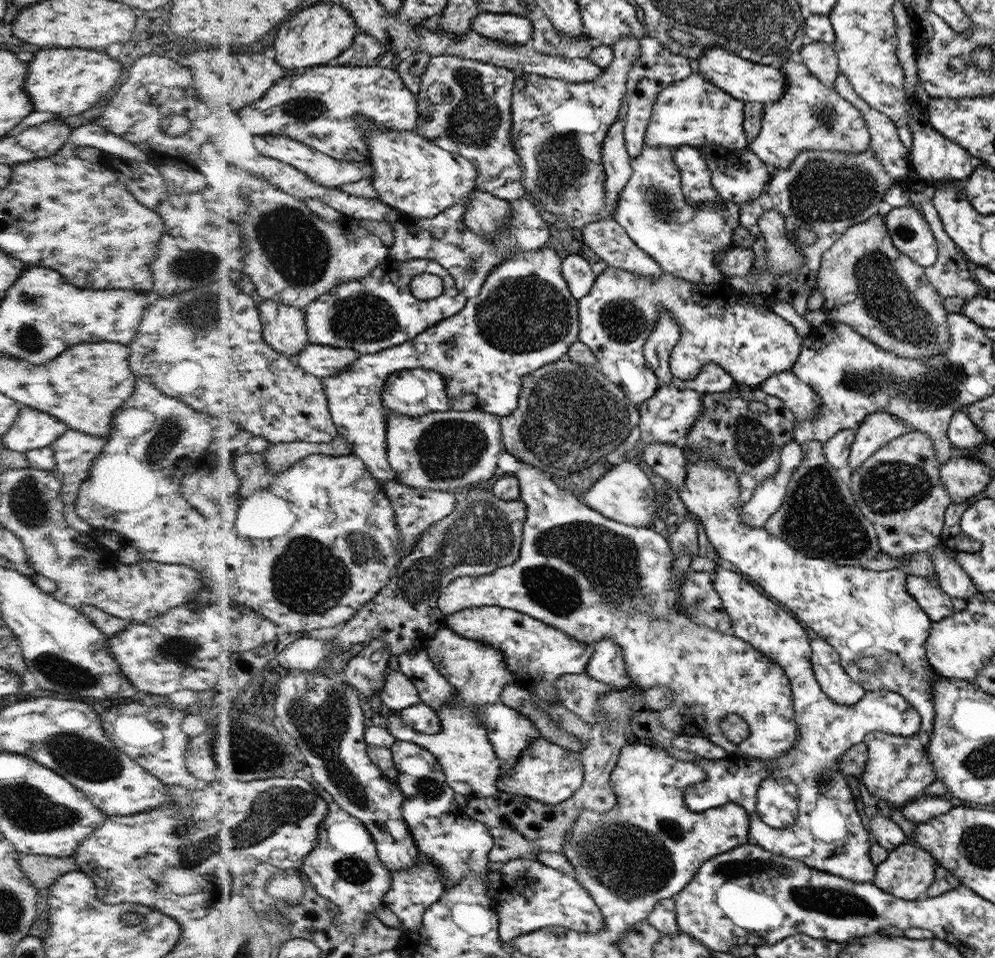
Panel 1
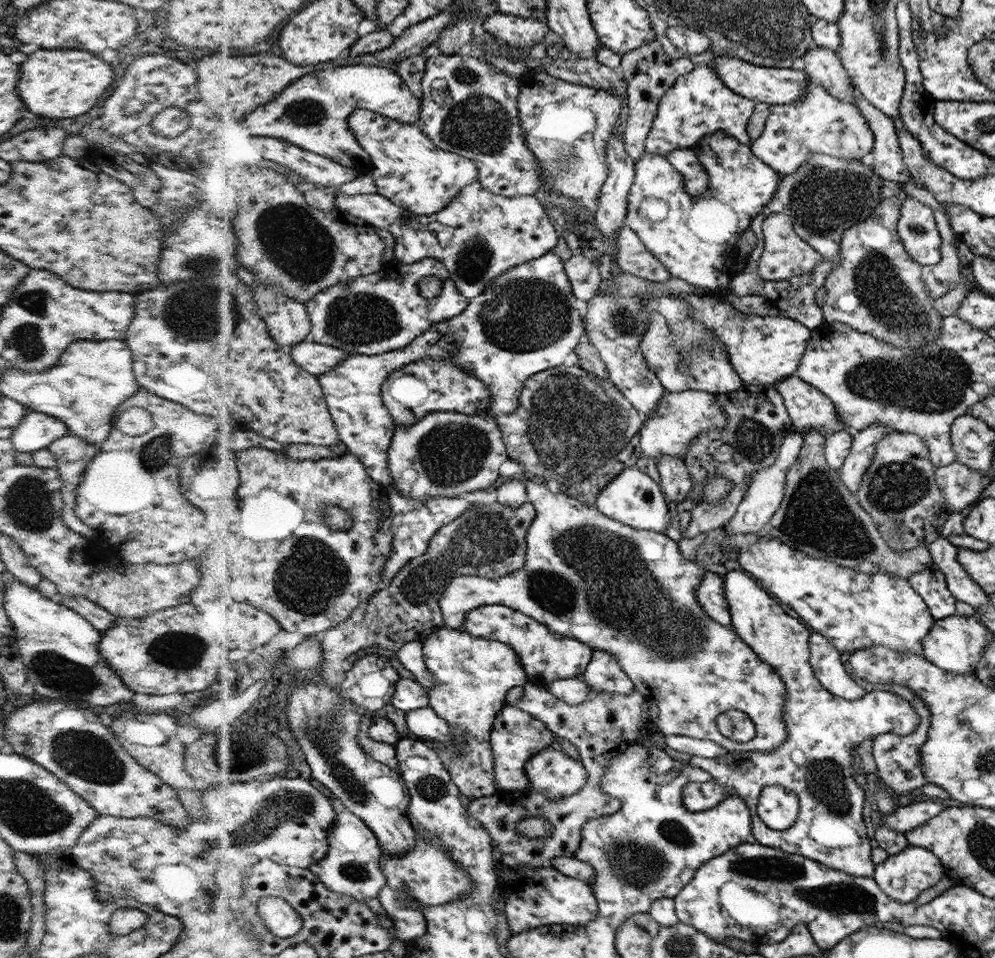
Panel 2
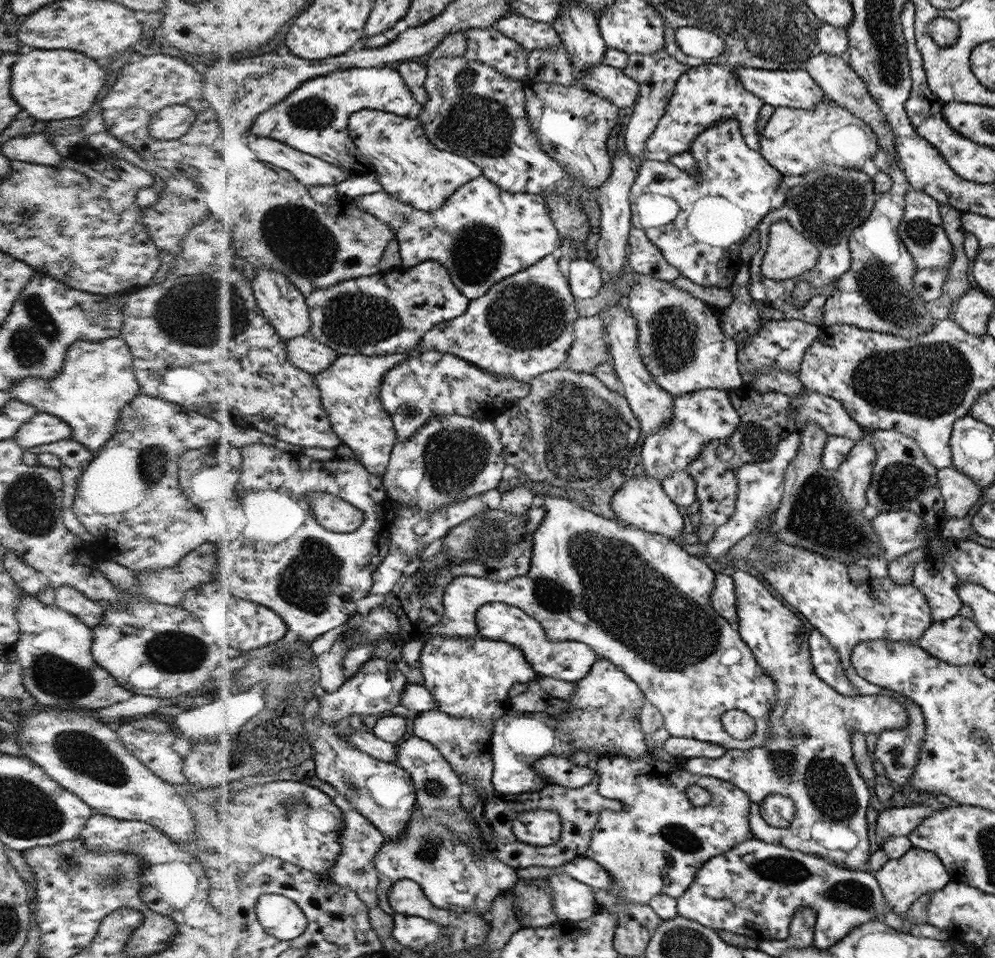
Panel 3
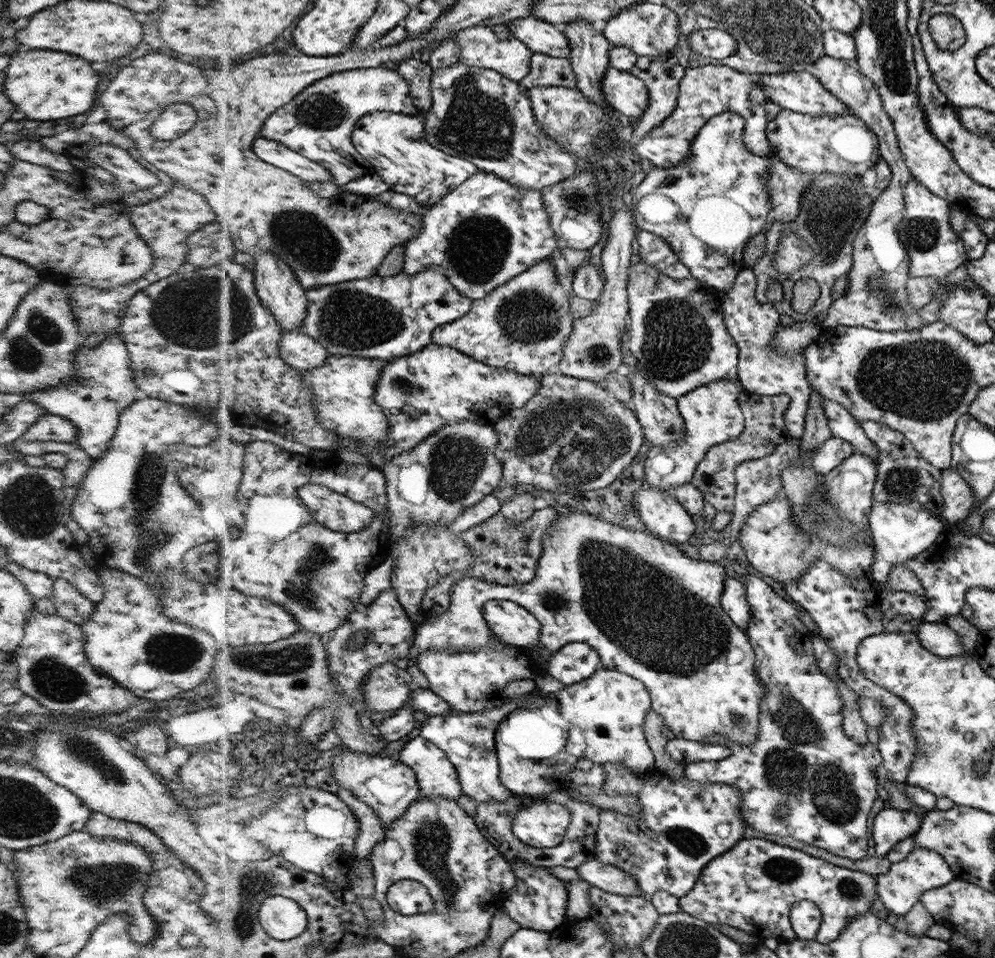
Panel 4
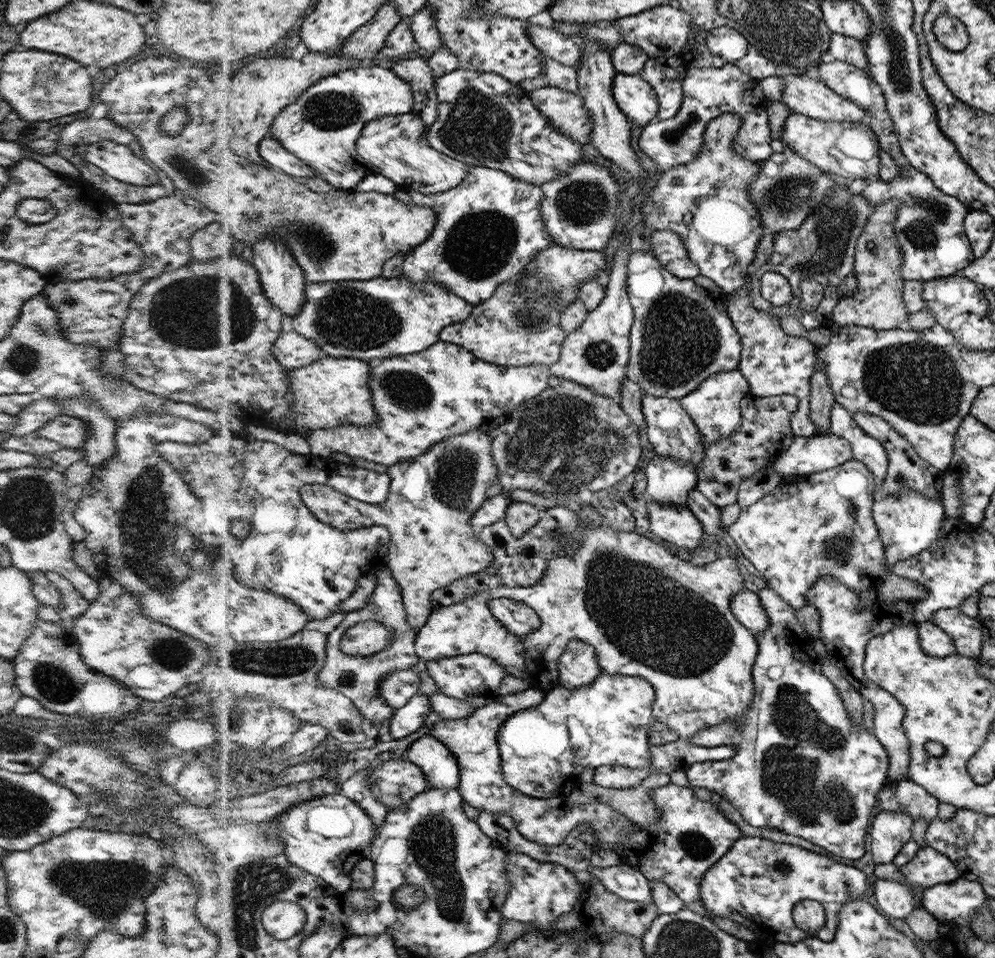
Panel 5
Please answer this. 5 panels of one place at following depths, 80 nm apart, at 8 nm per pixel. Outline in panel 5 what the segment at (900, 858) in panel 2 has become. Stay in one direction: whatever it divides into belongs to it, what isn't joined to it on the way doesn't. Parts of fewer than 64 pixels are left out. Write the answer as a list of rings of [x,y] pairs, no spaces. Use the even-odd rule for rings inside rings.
[[[920,847],[916,858],[900,867],[900,870],[909,884],[925,889],[962,876],[962,871],[950,859],[931,847]],[[879,878],[874,883],[874,896],[878,908],[888,914],[890,920],[904,919],[915,909],[913,888],[906,883]]]

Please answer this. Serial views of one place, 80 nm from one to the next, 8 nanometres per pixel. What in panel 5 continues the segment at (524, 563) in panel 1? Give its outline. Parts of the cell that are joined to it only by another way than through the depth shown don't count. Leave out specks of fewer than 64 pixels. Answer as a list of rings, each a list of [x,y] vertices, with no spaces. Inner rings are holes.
[[[581,526],[581,541],[571,556],[558,555],[547,562],[546,576],[534,586],[479,588],[458,604],[439,608],[430,622],[417,634],[418,654],[426,660],[440,660],[472,653],[494,657],[510,675],[527,680],[532,688],[544,692],[560,687],[559,658],[571,640],[587,641],[595,647],[602,673],[642,676],[654,687],[654,720],[666,724],[680,739],[696,736],[708,727],[716,727],[744,717],[756,695],[753,667],[759,656],[759,643],[746,625],[731,611],[731,598],[746,589],[736,561],[718,558],[705,565],[682,560],[668,545],[657,543],[635,532],[620,532],[608,526]],[[512,599],[527,604],[539,613],[542,626],[522,638],[524,646],[500,646],[486,642],[486,602]]]

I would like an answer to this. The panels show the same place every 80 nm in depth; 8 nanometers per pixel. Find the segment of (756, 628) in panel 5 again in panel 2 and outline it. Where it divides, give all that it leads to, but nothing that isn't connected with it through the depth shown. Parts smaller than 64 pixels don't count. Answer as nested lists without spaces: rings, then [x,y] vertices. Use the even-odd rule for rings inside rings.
[[[707,571],[706,575],[703,576],[703,582],[699,584],[698,599],[704,612],[707,612],[712,620],[730,626],[732,616],[730,603],[727,600],[726,579],[724,577]]]

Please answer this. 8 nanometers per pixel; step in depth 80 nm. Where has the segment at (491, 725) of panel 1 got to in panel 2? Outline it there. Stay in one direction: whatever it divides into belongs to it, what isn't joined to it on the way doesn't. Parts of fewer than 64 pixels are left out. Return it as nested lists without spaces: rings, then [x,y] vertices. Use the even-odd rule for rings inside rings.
[[[506,704],[494,722],[491,732],[491,750],[495,756],[495,786],[500,791],[526,791],[532,789],[532,782],[528,778],[526,765],[528,760],[534,759],[544,748],[558,749],[556,733],[548,729],[548,725],[530,712],[520,711]]]

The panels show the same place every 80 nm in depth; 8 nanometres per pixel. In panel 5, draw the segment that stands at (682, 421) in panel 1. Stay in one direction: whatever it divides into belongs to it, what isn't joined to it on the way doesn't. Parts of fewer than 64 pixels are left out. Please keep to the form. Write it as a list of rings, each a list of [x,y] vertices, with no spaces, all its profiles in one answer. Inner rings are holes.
[[[740,371],[720,372],[706,380],[694,392],[680,399],[680,404],[692,417],[696,428],[699,429],[703,446],[707,449],[713,442],[721,438],[728,438],[738,430],[742,424],[741,398],[749,392],[749,384],[742,377]],[[656,454],[645,468],[648,500],[666,506],[688,506],[687,494],[696,489],[698,472],[692,465]]]

